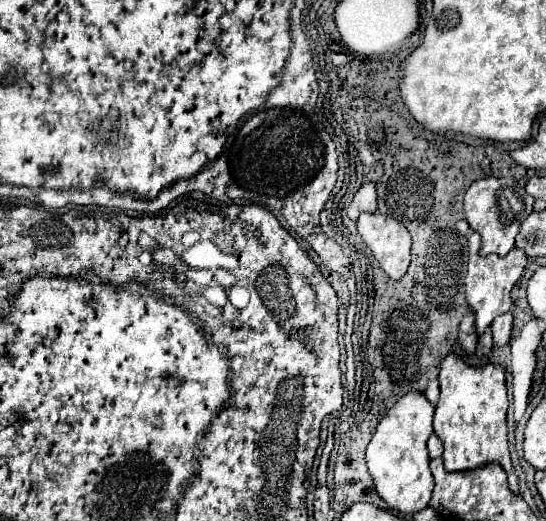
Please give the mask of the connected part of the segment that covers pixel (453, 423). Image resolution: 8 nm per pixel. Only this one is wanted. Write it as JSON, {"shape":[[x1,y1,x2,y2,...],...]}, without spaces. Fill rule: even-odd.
{"shape":[[447,355,439,371,441,399,435,409,433,429,443,441,443,465,445,471,465,471,477,469,481,465,499,463,509,479,509,487,519,495,519,479,513,471,509,445,507,445,507,389,505,371,499,365,487,363,483,367,471,367,463,363,457,355]]}

